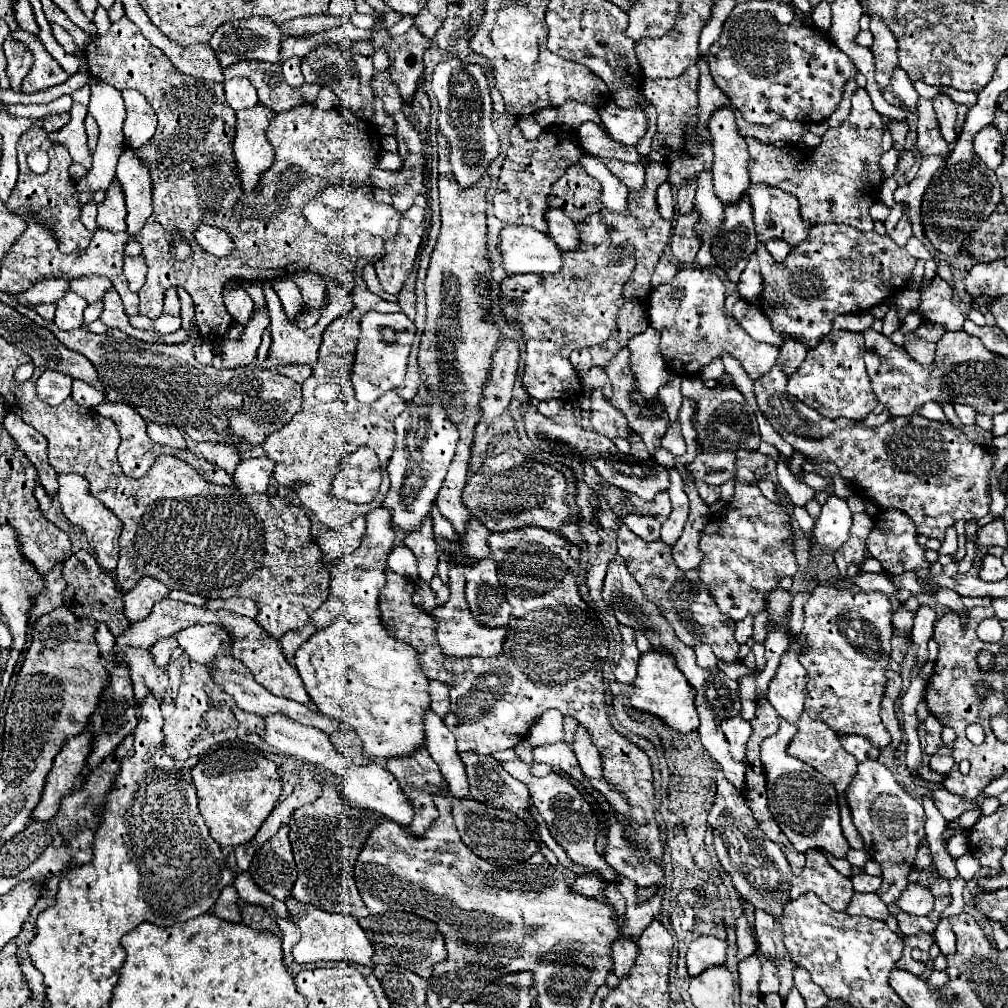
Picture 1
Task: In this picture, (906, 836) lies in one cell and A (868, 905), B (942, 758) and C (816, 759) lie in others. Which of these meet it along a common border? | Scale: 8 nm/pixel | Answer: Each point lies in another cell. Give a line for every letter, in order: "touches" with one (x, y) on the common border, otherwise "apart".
A: touches (880, 899)
B: apart
C: touches (852, 778)

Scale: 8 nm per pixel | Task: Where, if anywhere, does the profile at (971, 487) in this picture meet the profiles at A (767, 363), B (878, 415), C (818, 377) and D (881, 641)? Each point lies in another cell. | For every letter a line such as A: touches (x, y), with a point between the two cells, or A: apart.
A: touches (765, 374)
B: touches (875, 426)
C: touches (814, 408)
D: apart

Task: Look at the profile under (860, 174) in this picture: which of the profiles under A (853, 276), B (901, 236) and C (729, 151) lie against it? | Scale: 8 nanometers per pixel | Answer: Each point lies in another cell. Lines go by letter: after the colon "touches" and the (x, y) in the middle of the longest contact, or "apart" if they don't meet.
A: touches (845, 224)
B: apart
C: touches (748, 160)

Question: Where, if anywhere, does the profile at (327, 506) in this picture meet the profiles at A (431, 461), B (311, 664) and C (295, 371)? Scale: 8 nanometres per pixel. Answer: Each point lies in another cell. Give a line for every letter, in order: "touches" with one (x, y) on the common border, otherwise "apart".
A: touches (395, 434)
B: touches (374, 508)
C: touches (306, 378)

